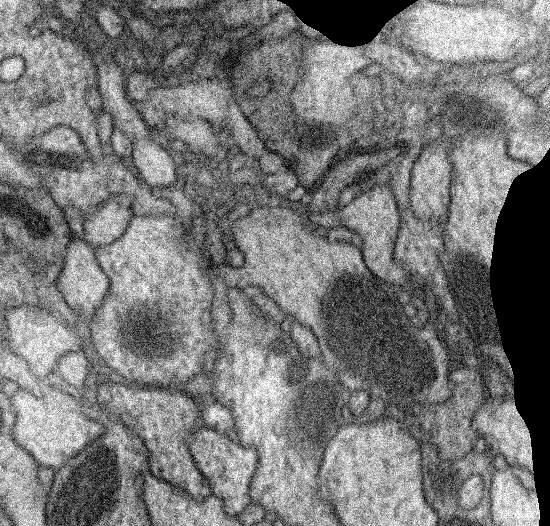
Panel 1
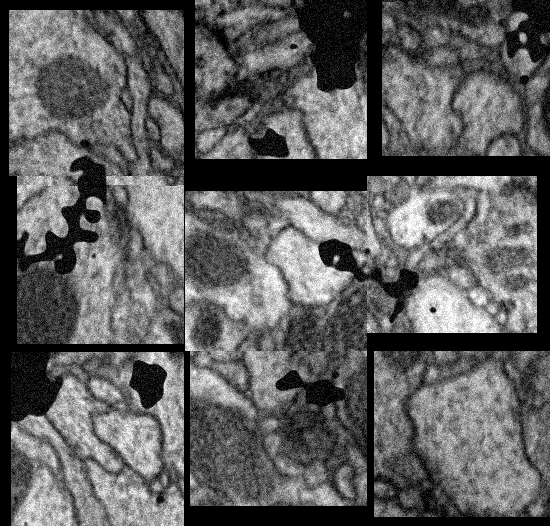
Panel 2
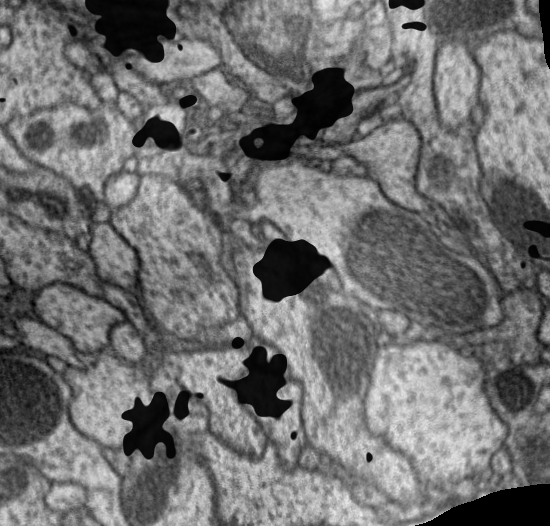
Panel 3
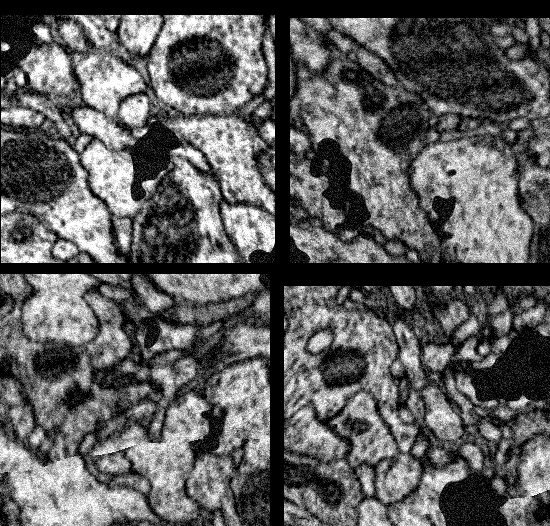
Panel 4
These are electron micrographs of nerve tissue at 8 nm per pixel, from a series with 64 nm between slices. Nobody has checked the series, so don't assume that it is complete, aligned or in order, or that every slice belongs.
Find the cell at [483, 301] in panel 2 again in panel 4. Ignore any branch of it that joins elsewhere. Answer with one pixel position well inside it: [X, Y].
[23, 419]

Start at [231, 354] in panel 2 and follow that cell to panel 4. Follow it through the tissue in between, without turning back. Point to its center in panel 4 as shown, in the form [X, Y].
[117, 464]

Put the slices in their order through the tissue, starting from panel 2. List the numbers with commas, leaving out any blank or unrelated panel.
2, 4, 1, 3

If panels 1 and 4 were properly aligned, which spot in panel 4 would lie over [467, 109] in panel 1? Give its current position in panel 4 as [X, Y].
[218, 350]

